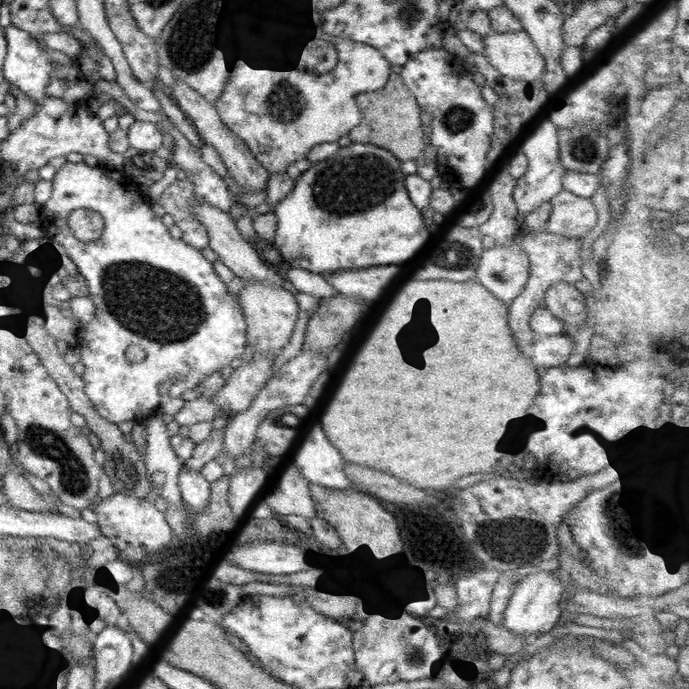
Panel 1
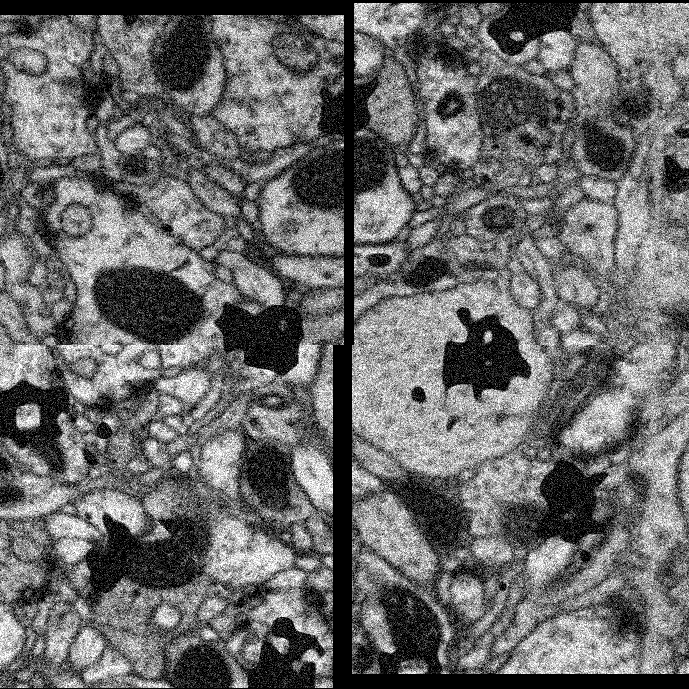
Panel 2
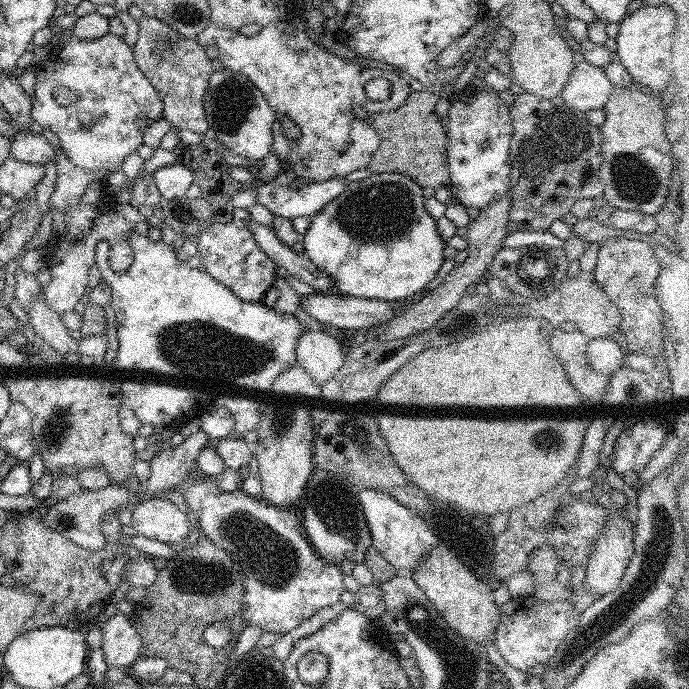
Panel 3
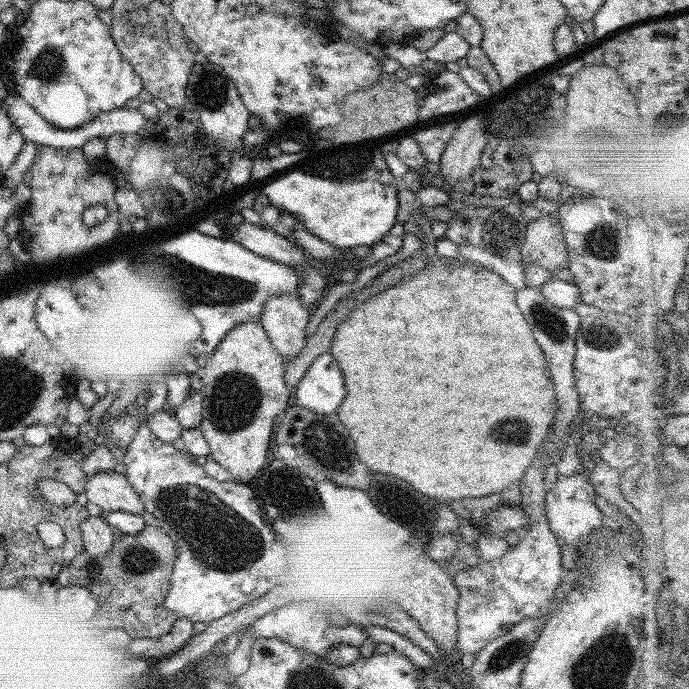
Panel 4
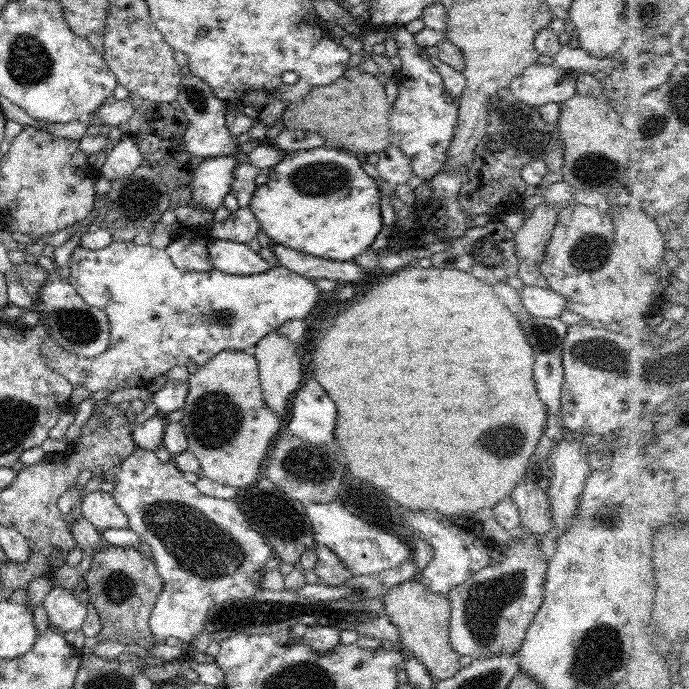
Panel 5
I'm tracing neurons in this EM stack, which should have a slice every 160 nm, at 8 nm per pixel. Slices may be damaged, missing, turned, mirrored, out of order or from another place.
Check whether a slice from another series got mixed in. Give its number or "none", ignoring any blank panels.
none

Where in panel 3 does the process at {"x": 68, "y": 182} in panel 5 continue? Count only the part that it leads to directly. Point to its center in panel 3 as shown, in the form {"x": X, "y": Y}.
{"x": 85, "y": 225}

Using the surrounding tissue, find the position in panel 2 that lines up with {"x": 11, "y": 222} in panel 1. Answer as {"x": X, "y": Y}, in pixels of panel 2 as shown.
{"x": 0, "y": 223}

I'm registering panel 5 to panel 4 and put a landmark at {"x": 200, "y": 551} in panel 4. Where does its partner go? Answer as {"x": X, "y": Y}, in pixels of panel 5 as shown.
{"x": 187, "y": 563}

